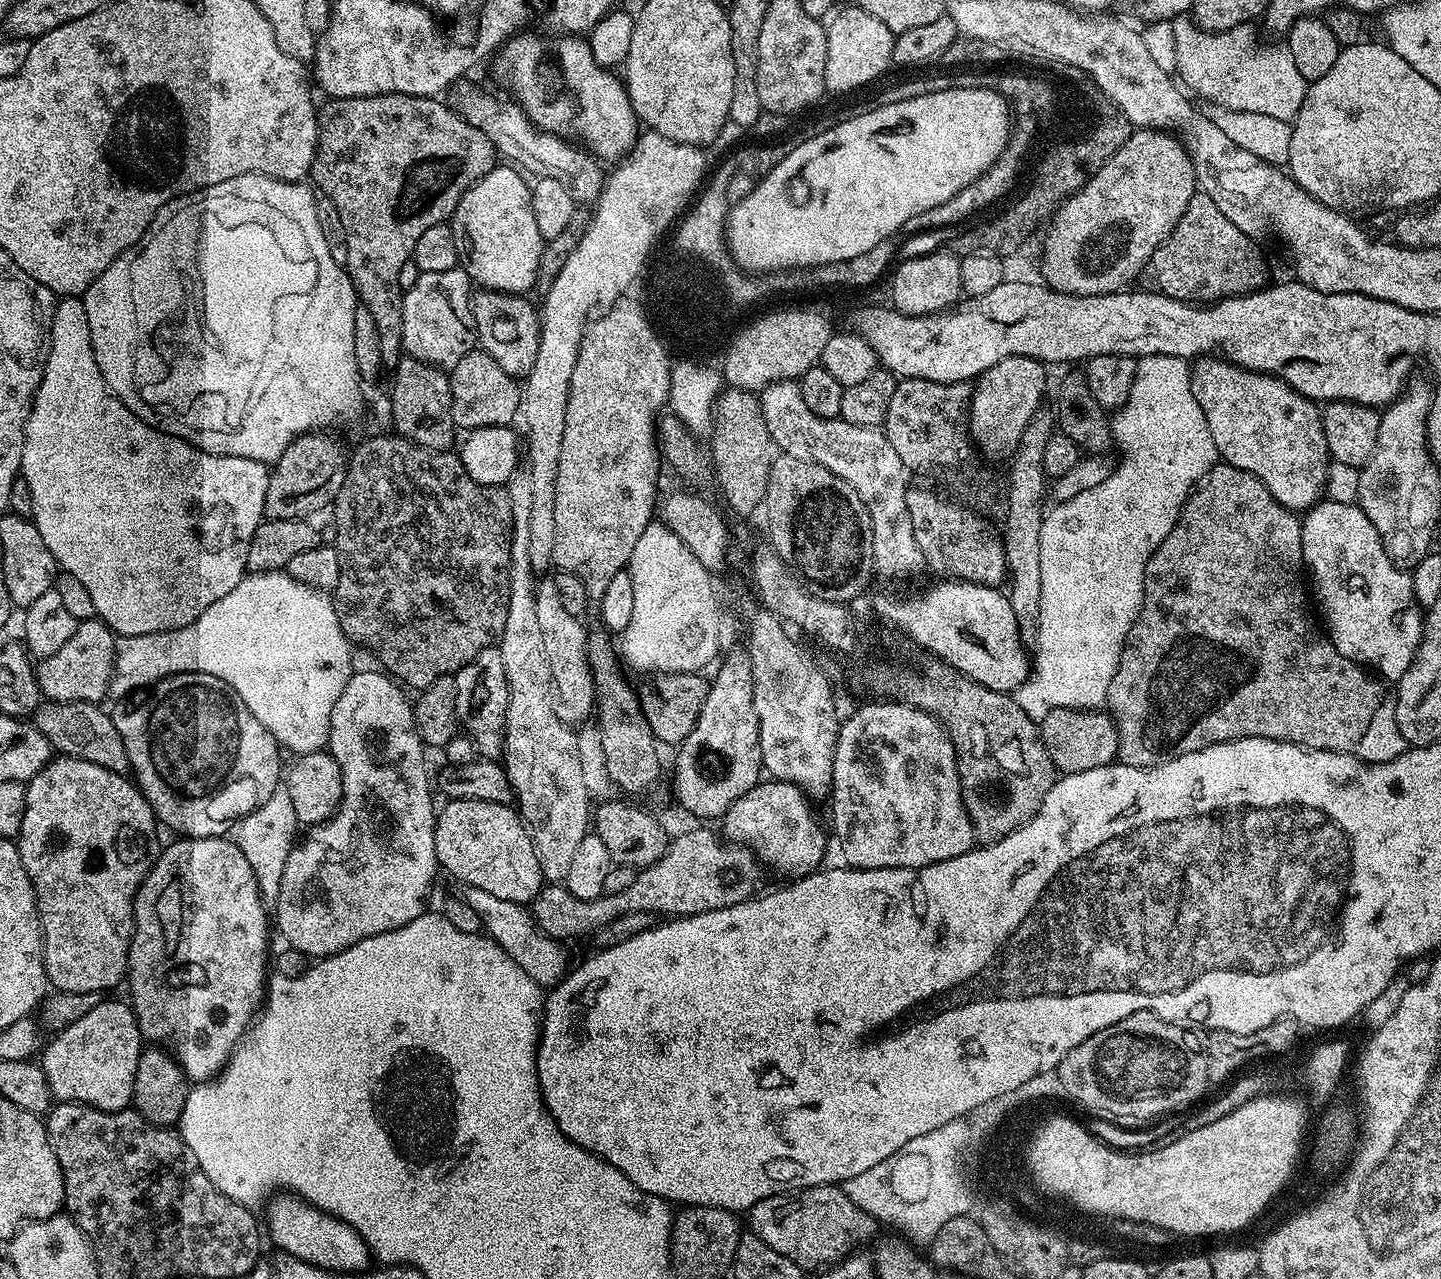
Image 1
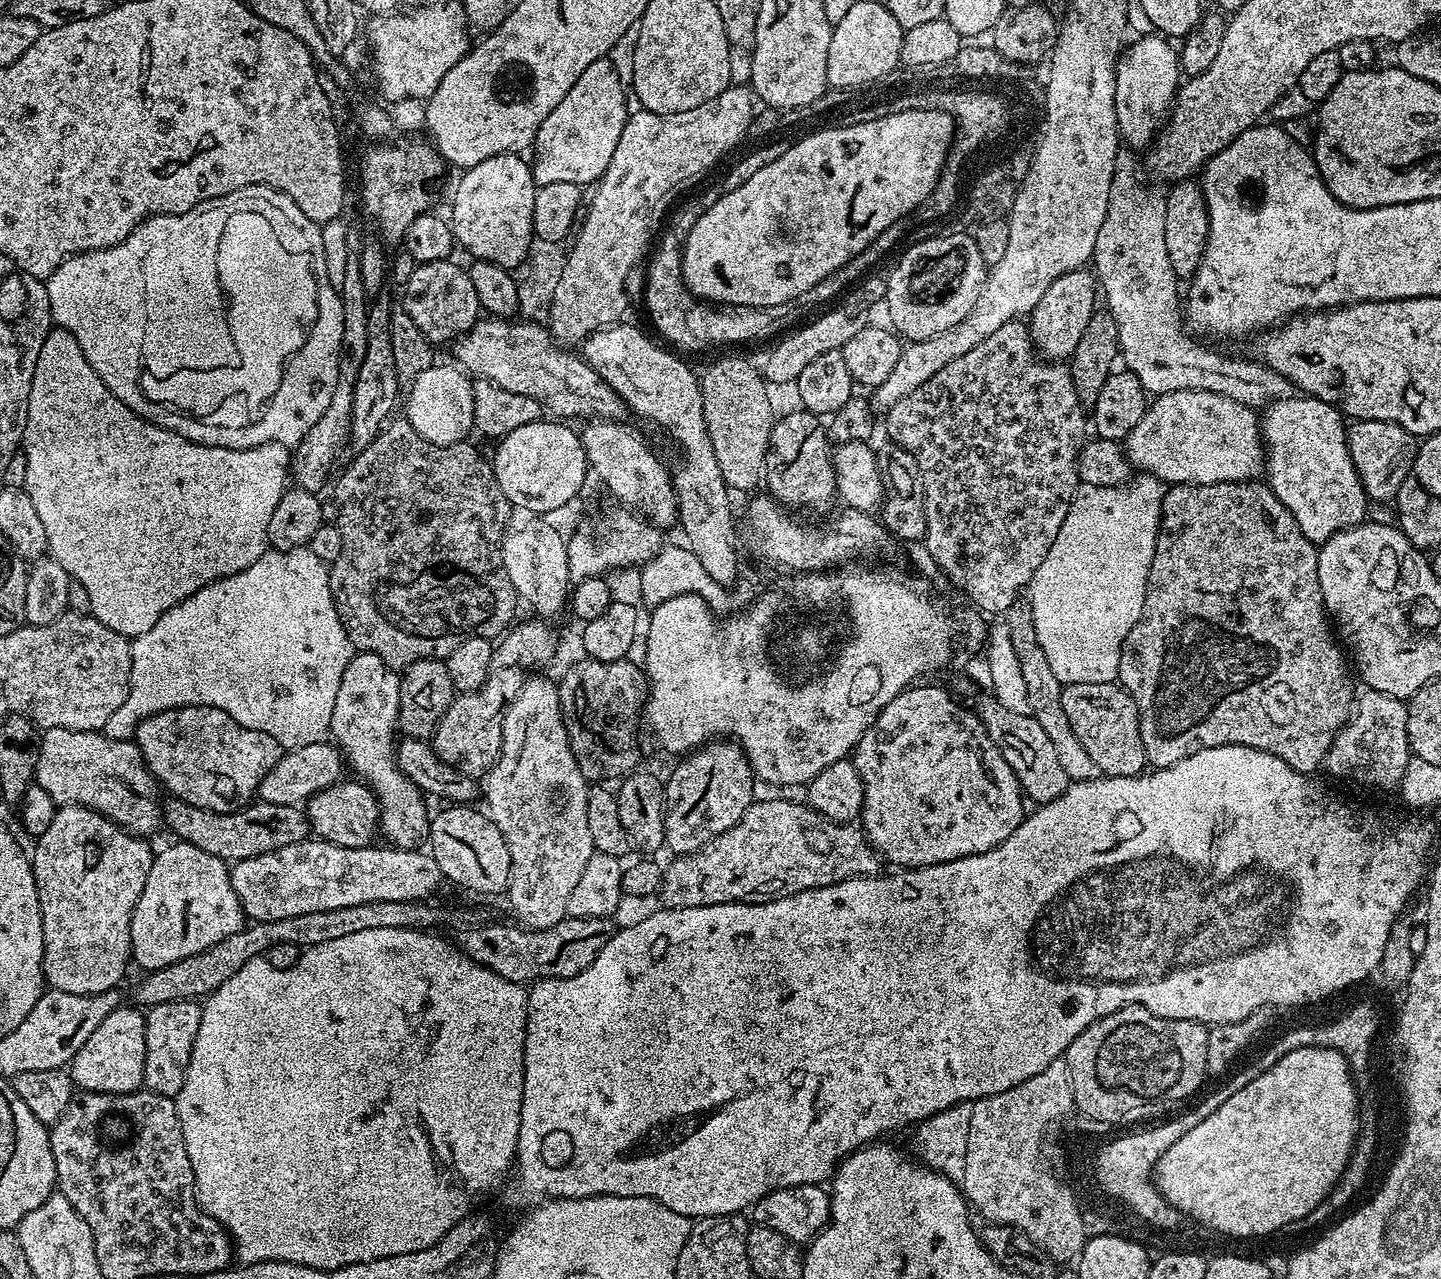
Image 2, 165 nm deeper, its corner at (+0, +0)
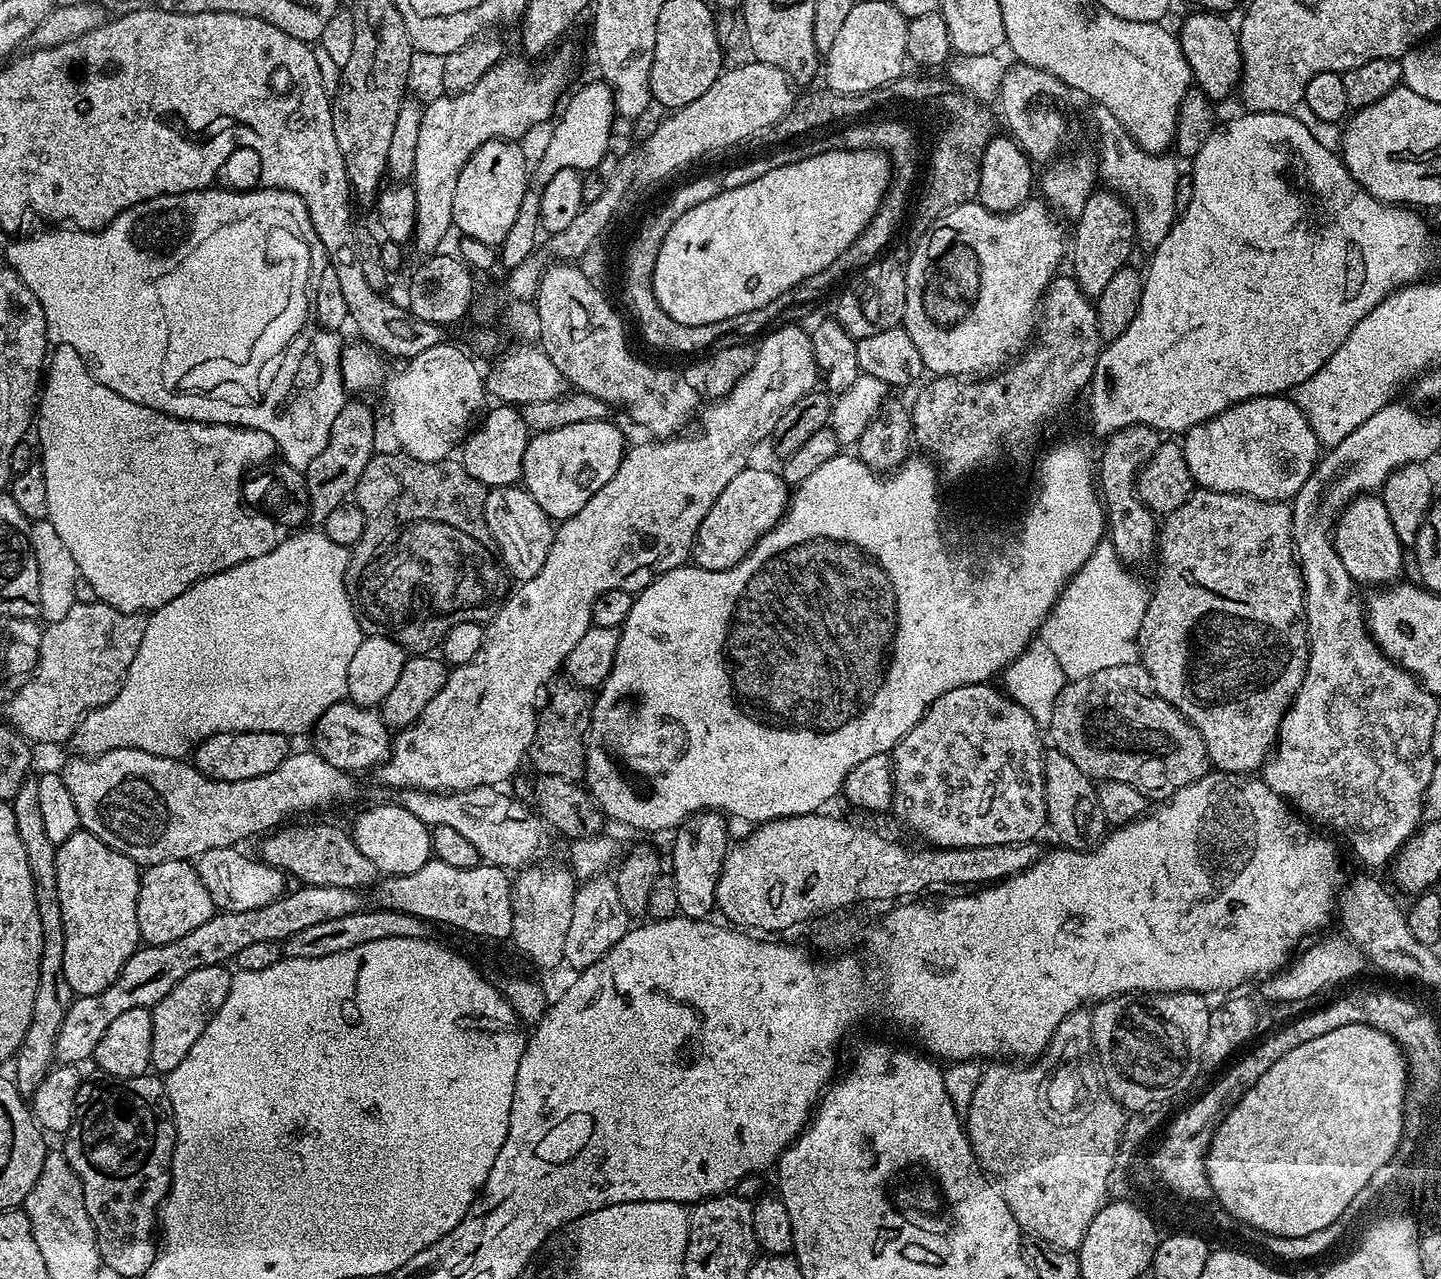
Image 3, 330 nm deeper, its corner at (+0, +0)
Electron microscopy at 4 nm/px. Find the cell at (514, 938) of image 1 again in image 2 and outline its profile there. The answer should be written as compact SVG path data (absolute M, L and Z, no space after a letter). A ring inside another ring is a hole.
M309 838L302 842L294 842L294 846L282 846L270 854L258 854L254 858L237 860L230 868L234 894L238 894L240 904L244 907L245 917L247 917L249 921L278 922L282 918L294 918L298 914L329 912L330 910L338 910L346 906L362 906L366 902L410 902L411 900L428 900L429 897L431 897L431 892L438 891L440 884L443 885L445 883L444 875L438 866L438 862L427 851L420 852L421 850L417 850L416 848L398 848L395 846L383 846L384 848L376 847L377 846L351 848L350 846L334 846L330 842L326 842L319 838Z

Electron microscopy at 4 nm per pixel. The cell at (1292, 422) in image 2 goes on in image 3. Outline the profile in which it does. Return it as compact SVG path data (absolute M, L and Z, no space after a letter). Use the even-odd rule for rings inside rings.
M1361 494L1343 508L1334 529L1334 543L1338 558L1342 558L1342 566L1346 566L1359 585L1388 586L1399 577L1396 575L1404 564L1406 548L1398 534L1394 534L1390 514L1386 514L1386 506L1379 495Z

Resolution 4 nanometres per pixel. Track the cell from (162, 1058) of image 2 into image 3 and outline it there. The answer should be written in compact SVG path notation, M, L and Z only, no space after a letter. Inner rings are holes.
M223 964L202 966L202 970L194 970L186 974L162 1002L158 1002L150 1009L152 1014L152 1045L150 1046L151 1067L157 1073L167 1074L190 1054L190 1046L198 1042L202 1030L206 1030L214 1014L226 1002L226 994L230 994L230 982L233 973Z

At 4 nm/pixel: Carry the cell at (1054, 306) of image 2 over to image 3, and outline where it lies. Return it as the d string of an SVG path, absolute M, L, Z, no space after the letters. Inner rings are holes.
M1111 190L1100 191L1093 191L1089 196L1082 214L1075 221L1076 241L1070 244L1071 275L1090 298L1100 296L1102 290L1106 290L1106 282L1110 282L1110 278L1129 263L1132 244L1137 243L1136 220L1124 197Z

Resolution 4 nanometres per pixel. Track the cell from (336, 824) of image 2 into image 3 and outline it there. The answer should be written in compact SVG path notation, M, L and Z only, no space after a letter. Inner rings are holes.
M399 802L393 804L376 804L368 808L350 827L350 835L358 850L374 862L381 873L401 876L414 874L414 870L422 870L426 862L433 859L432 834L429 825L423 824L410 810L406 810Z

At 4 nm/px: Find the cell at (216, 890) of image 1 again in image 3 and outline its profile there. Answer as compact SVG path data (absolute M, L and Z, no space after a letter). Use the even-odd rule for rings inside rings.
M167 860L143 869L138 890L136 921L140 939L145 945L165 944L190 934L194 926L202 926L214 915L212 895L200 881L195 867L187 860Z

